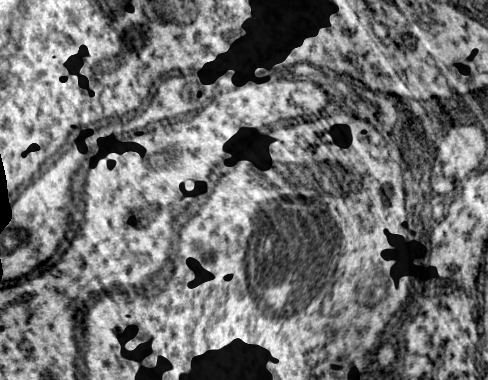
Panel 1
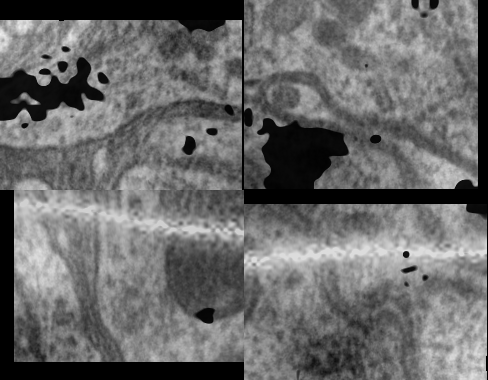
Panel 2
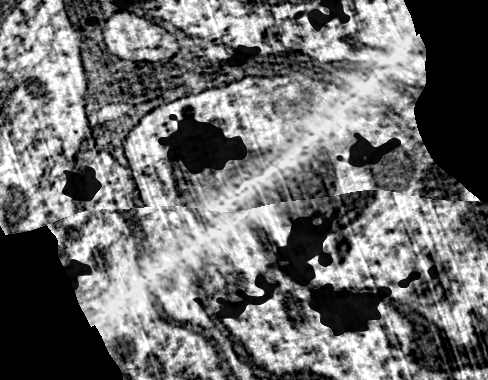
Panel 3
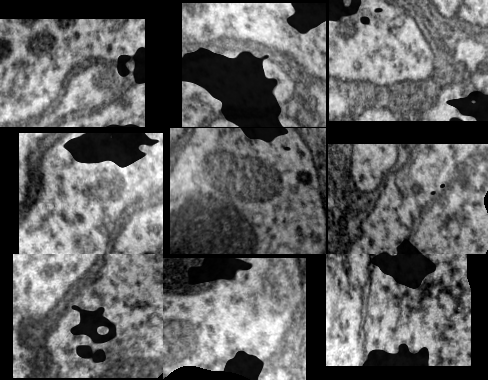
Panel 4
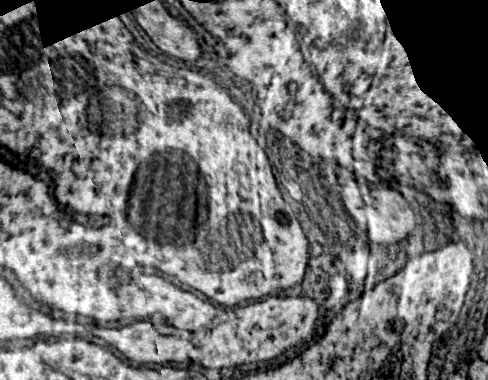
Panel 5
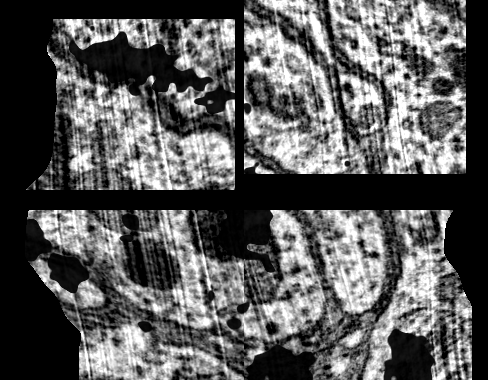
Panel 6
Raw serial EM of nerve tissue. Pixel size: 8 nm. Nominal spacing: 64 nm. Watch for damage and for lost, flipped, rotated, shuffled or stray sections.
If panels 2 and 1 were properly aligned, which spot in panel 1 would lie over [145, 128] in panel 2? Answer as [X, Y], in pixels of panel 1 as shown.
[342, 85]

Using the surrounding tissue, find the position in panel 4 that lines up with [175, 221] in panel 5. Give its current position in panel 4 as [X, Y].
[204, 225]

